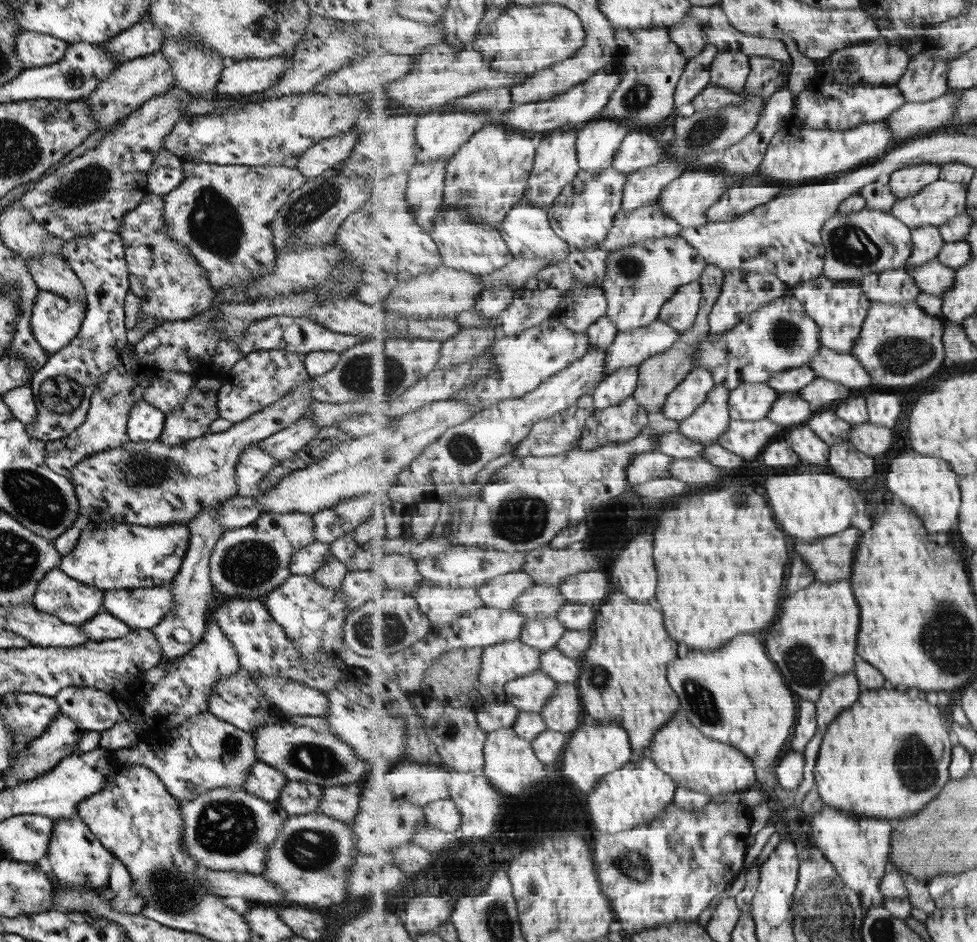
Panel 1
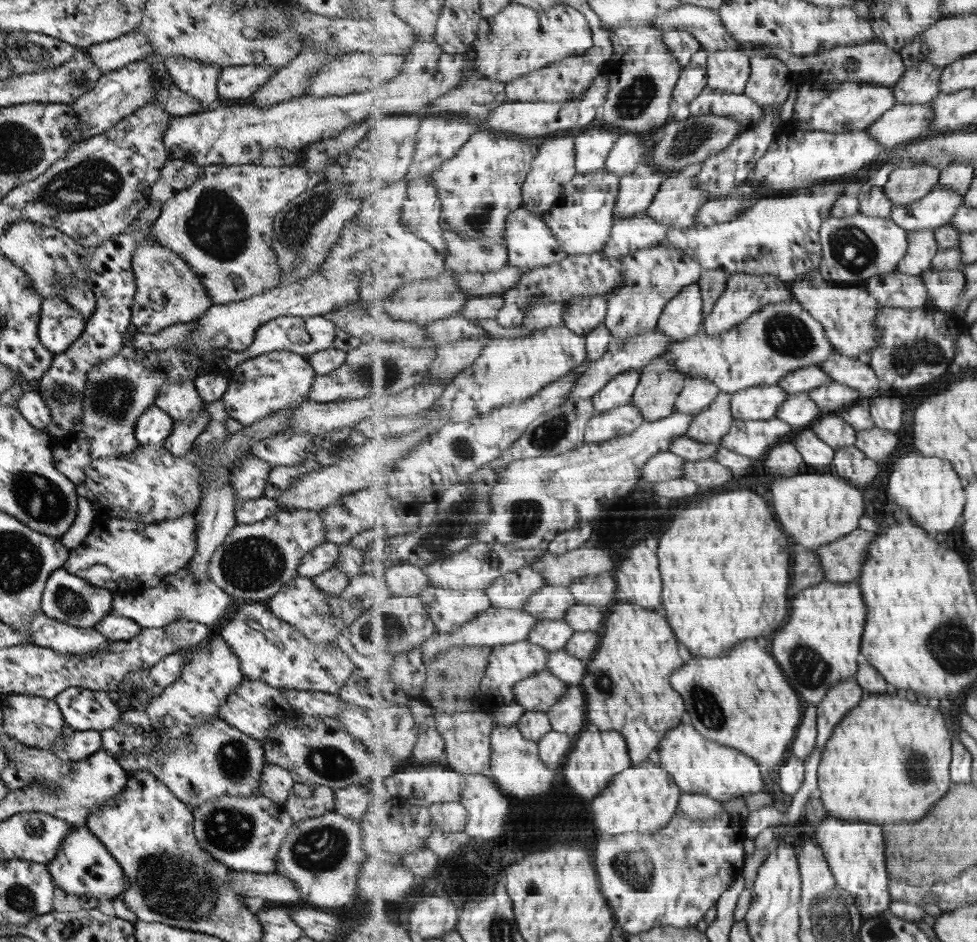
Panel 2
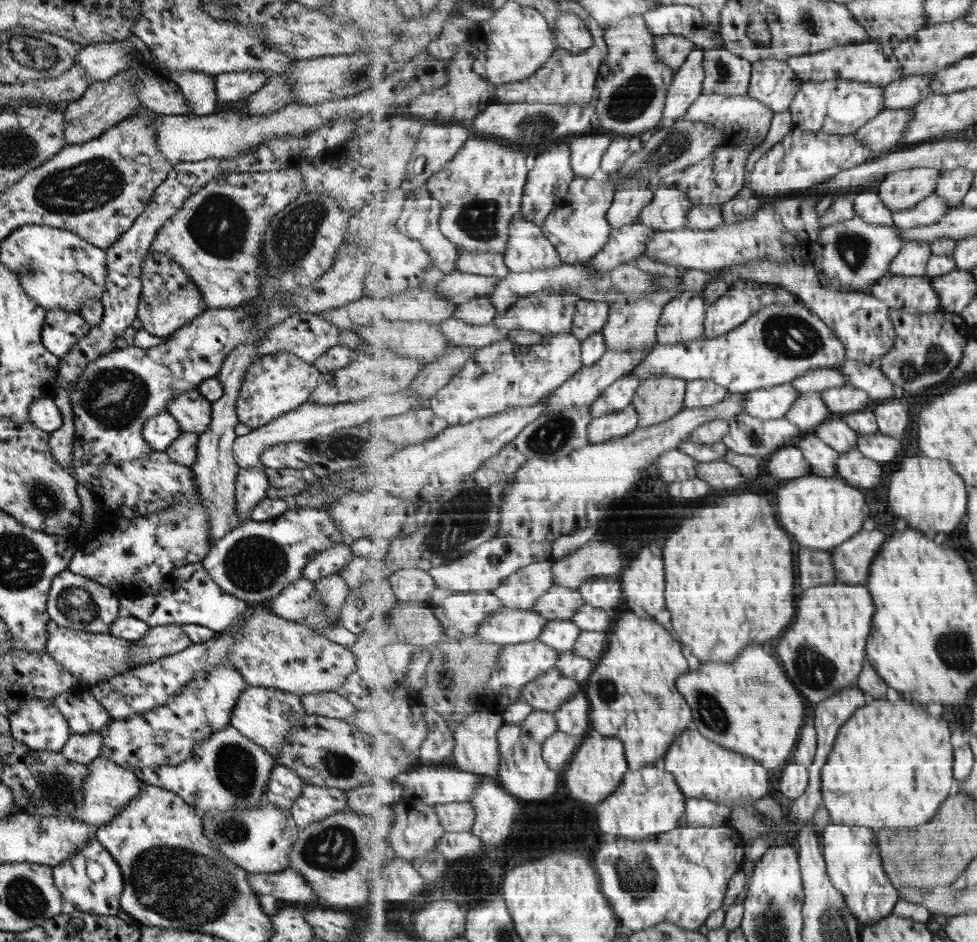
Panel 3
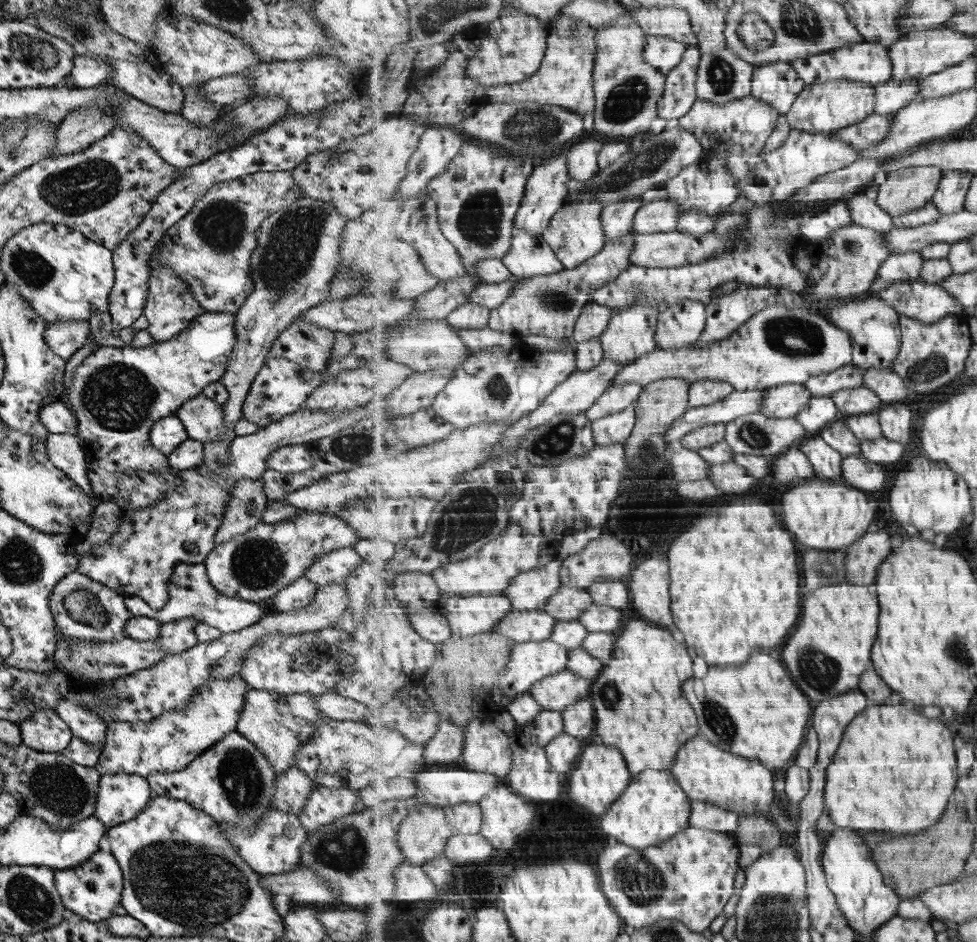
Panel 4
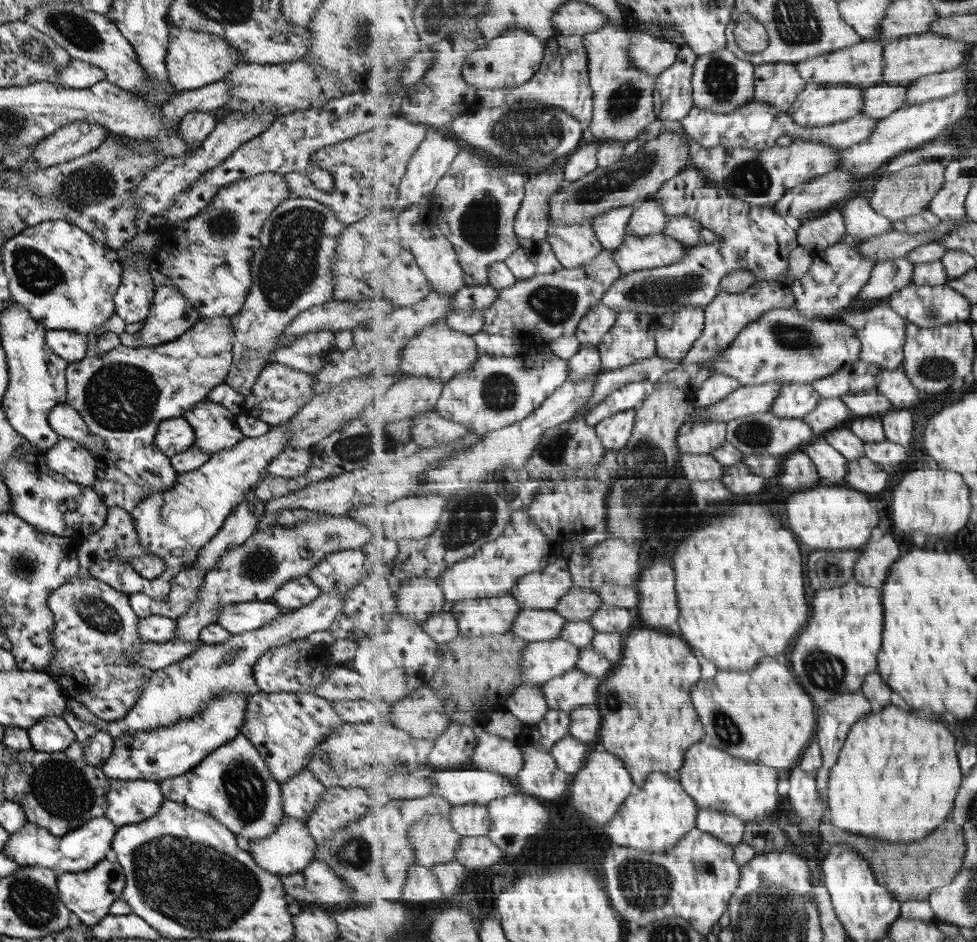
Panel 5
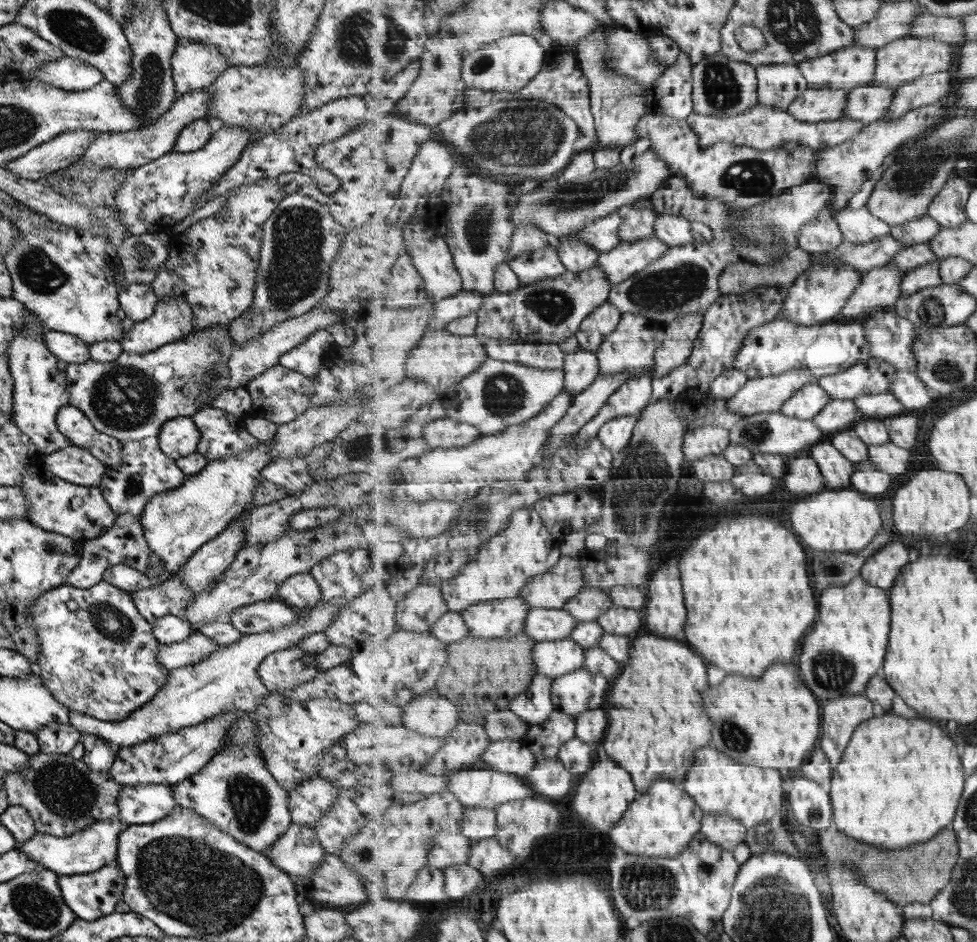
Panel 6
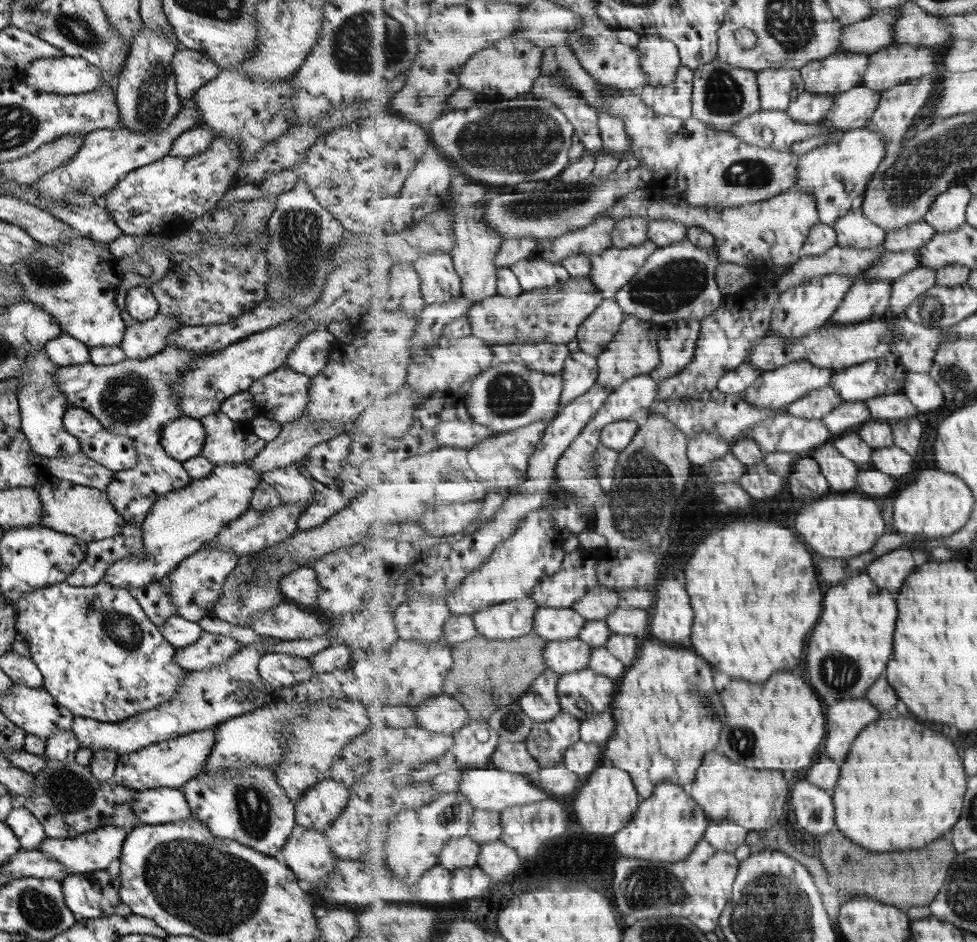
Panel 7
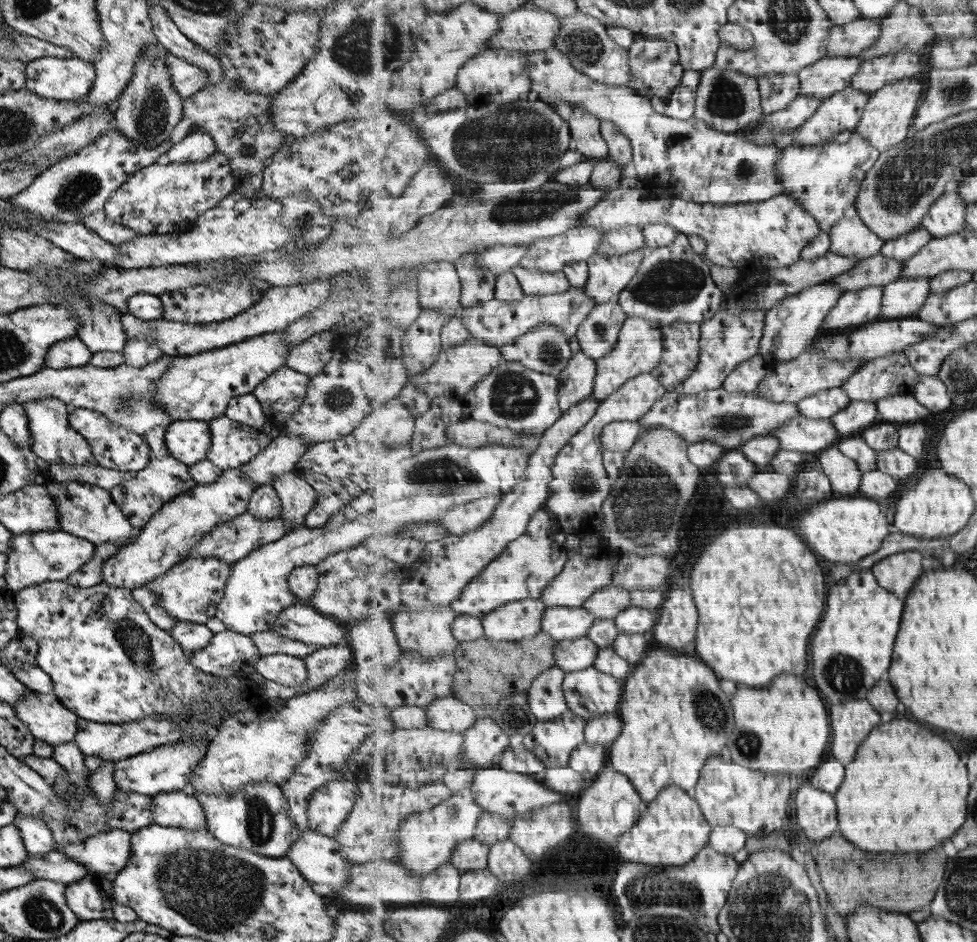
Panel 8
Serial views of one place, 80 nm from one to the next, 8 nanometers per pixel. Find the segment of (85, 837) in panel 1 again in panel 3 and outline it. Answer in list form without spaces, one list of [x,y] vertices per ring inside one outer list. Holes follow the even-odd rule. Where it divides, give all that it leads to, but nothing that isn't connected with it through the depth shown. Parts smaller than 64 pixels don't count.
[[[89,839],[82,849],[52,867],[52,879],[61,898],[70,901],[79,911],[94,915],[115,915],[123,888],[121,871],[116,860],[95,839]]]

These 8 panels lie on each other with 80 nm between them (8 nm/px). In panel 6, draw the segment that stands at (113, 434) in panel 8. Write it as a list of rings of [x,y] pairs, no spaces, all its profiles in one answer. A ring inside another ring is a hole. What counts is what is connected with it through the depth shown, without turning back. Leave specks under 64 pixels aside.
[[[67,404],[59,408],[55,422],[57,430],[63,433],[71,444],[90,452],[105,467],[122,463],[117,439],[97,432],[89,418],[74,406]]]

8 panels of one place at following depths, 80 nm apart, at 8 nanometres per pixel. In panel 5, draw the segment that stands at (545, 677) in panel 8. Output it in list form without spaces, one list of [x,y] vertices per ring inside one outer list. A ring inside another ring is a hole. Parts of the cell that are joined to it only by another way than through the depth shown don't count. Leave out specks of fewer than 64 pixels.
[[[521,685],[507,699],[506,709],[526,725],[536,725],[550,711],[542,686]]]

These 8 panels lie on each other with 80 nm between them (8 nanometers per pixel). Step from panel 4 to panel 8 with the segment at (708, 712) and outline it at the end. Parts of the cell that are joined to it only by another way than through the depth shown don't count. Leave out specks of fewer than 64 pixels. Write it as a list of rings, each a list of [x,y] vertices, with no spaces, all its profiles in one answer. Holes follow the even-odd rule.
[[[777,676],[769,688],[749,688],[739,684],[733,696],[737,734],[729,738],[729,752],[737,764],[767,773],[791,772],[801,779],[809,770],[816,770],[830,756],[832,726],[826,702],[815,688],[797,676]]]

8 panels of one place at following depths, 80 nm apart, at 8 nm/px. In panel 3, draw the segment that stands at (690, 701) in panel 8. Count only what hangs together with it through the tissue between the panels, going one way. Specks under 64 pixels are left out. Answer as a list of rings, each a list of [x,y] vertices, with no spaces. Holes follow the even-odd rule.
[[[626,605],[619,613],[609,632],[609,648],[585,683],[585,693],[590,702],[592,727],[605,738],[617,736],[623,740],[630,769],[636,771],[654,765],[657,758],[664,758],[677,735],[694,727],[693,710],[675,686],[679,676],[691,671],[683,656],[683,645],[674,632],[653,617],[639,616]]]

